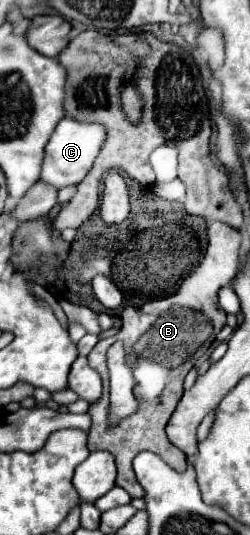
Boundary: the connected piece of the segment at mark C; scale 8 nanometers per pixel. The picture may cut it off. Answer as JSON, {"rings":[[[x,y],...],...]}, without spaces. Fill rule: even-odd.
{"rings":[[[62,119],[56,125],[56,129],[46,145],[40,181],[46,181],[46,185],[54,185],[56,191],[60,191],[68,185],[78,185],[90,171],[104,139],[106,139],[106,129],[98,123],[80,123],[74,119]]]}

